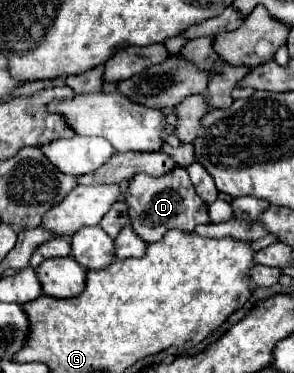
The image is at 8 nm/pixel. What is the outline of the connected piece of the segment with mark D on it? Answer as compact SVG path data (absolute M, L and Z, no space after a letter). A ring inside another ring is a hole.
M176 168L168 172L168 176L160 176L160 178L146 174L134 176L128 184L126 202L130 206L132 230L148 244L162 240L164 234L172 228L192 232L196 224L208 224L208 206L194 192L186 168Z

